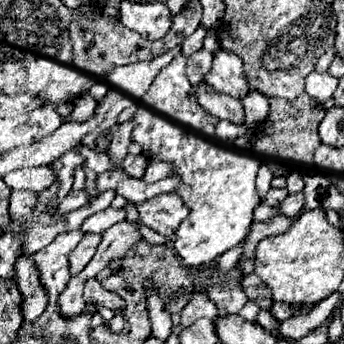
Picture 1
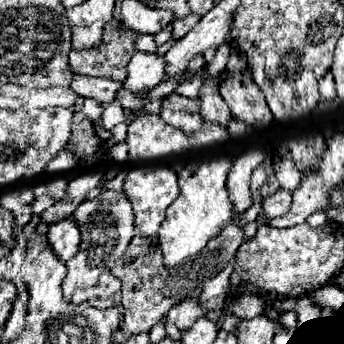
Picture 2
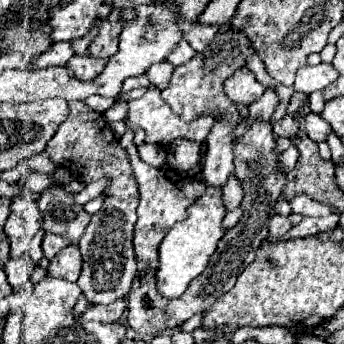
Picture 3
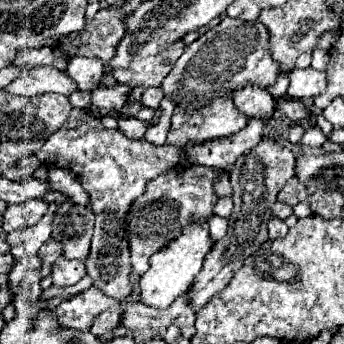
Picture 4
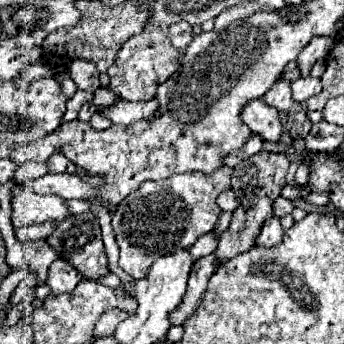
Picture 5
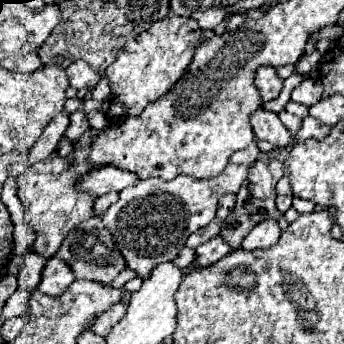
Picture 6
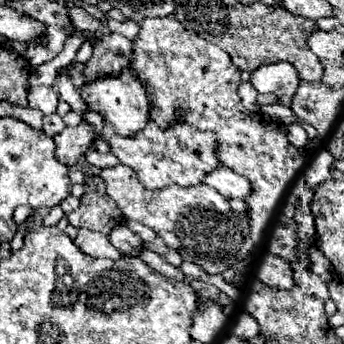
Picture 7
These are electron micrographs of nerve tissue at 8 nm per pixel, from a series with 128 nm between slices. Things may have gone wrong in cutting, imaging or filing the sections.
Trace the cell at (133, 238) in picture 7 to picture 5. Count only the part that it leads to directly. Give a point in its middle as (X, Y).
(200, 277)

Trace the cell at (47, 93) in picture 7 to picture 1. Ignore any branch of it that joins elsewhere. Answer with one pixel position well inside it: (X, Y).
(321, 86)

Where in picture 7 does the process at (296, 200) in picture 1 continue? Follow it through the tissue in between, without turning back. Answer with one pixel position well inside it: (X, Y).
(95, 244)

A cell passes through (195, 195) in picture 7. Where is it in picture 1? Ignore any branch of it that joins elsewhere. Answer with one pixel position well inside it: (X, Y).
(165, 213)

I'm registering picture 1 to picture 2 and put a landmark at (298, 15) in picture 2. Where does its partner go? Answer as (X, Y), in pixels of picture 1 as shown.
(290, 18)

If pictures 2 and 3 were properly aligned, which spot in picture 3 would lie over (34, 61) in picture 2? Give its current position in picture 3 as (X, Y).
(31, 48)

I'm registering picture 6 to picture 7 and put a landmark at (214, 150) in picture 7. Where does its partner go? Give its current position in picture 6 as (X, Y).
(137, 146)

